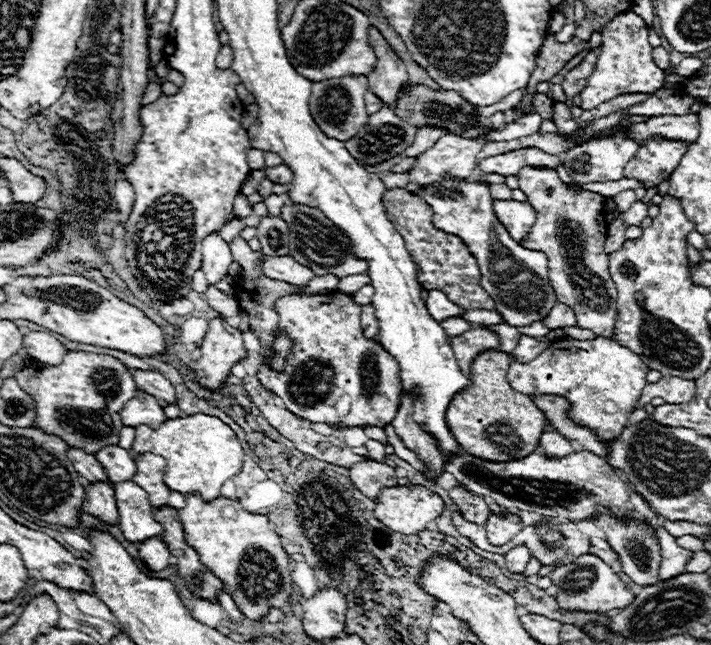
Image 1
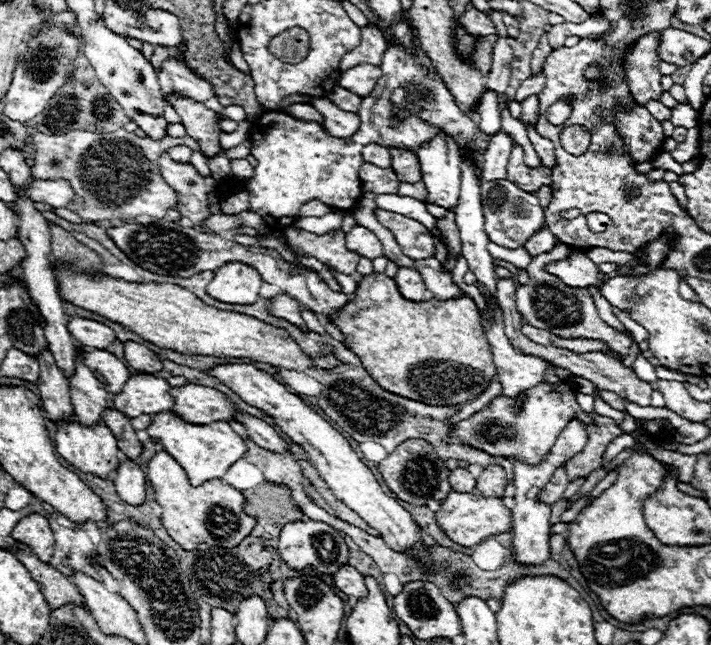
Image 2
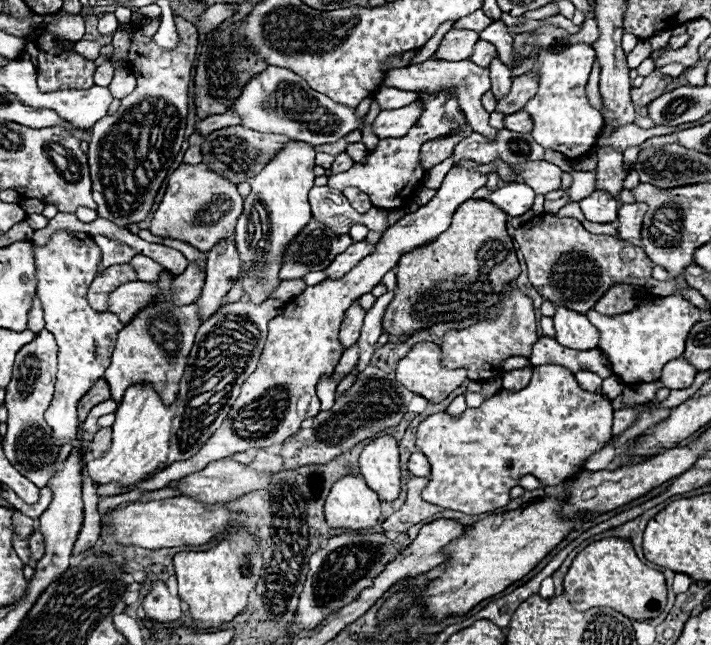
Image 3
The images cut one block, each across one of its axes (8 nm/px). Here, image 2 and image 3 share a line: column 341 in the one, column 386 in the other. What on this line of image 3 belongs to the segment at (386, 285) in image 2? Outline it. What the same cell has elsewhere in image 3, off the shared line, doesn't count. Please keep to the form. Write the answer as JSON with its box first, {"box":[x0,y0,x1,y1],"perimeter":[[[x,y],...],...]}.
{"box":[384,200,520,340],"perimeter":[[[466,200],[454,212],[452,224],[434,242],[418,246],[398,260],[396,296],[384,314],[384,332],[390,340],[418,328],[466,318],[498,304],[498,296],[520,274],[512,238],[506,232],[506,212],[488,200]]]}

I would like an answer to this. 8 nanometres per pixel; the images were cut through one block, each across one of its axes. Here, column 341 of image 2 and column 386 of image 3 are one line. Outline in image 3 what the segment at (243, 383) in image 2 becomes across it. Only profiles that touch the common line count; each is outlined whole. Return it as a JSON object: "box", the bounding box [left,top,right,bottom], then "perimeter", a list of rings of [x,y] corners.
{"box":[360,436,400,502],"perimeter":[[[392,436],[374,438],[360,454],[360,474],[374,488],[380,500],[392,502],[400,494],[398,440]]]}

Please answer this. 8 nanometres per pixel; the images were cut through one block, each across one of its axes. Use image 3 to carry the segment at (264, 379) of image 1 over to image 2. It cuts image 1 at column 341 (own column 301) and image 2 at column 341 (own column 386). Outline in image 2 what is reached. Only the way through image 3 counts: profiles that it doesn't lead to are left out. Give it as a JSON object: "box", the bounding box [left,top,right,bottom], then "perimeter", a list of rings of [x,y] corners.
{"box":[284,228,360,274],"perimeter":[[[286,228],[284,230],[290,244],[296,246],[300,252],[314,256],[316,260],[334,266],[338,272],[342,274],[356,274],[356,264],[360,260],[360,256],[352,250],[346,248],[346,232],[342,230],[330,230],[322,236],[318,234],[310,234],[310,232],[302,232],[298,228]]]}

